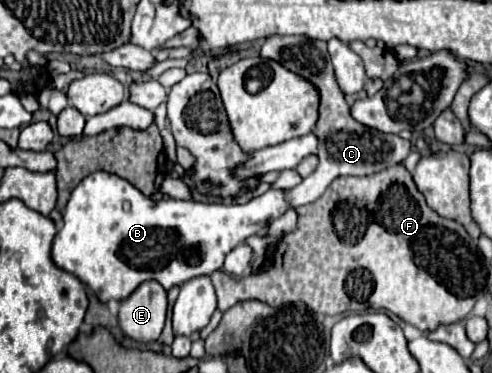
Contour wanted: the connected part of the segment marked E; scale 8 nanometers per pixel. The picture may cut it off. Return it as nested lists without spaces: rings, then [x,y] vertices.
[[[146,280],[120,302],[120,328],[126,336],[140,342],[158,340],[166,322],[166,308],[164,286],[156,280]]]

